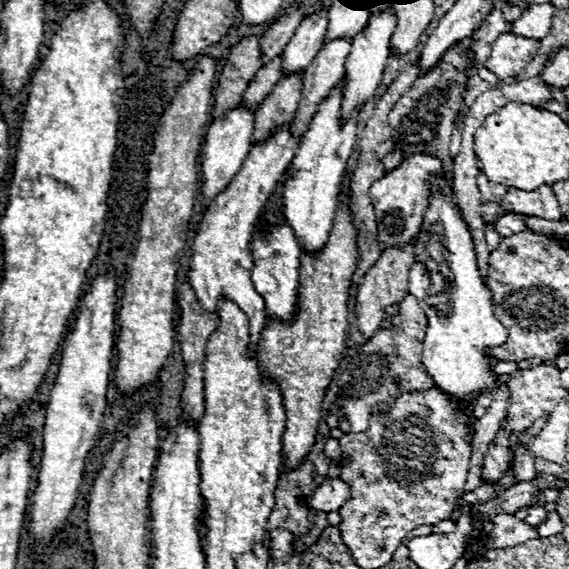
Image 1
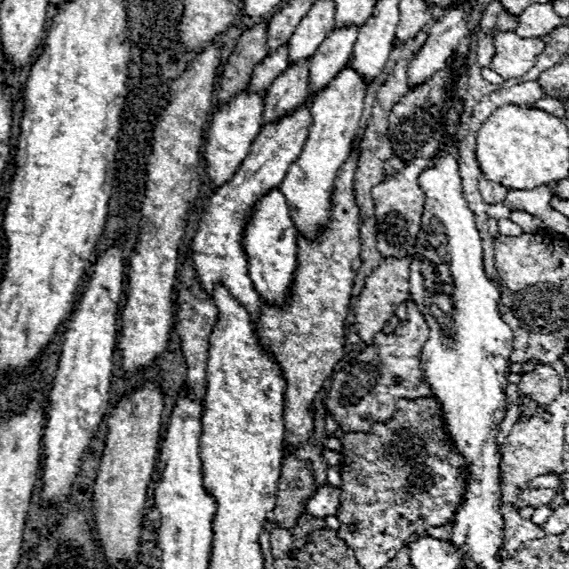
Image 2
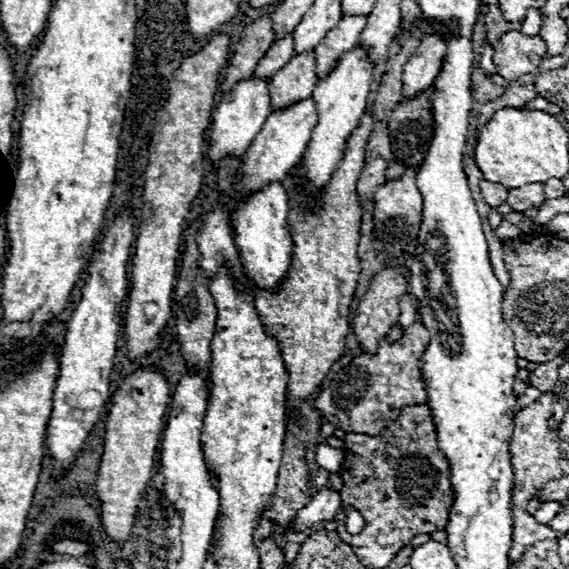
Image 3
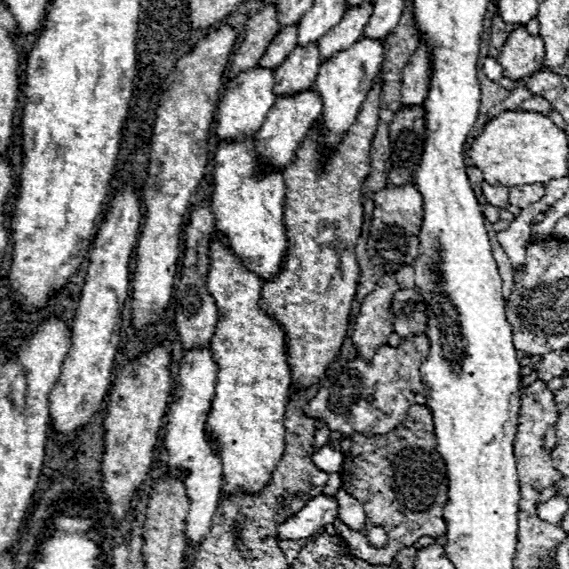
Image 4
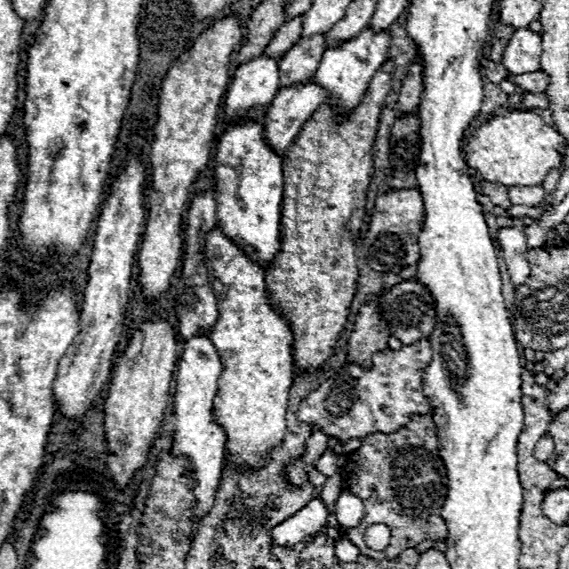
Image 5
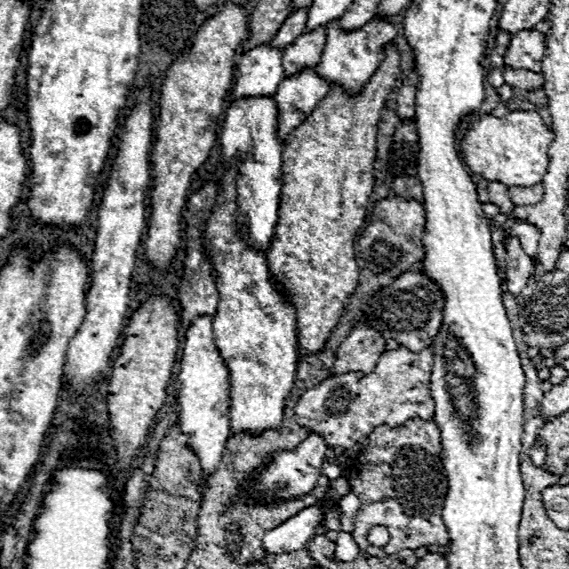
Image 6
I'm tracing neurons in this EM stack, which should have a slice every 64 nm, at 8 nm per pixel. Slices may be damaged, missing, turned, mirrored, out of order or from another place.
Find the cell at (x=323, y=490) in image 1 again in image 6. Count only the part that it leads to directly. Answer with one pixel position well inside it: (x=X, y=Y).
(x=293, y=536)

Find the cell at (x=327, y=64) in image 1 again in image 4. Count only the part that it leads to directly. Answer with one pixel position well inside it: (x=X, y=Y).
(x=347, y=33)

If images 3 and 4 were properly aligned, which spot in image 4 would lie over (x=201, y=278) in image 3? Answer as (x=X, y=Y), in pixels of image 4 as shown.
(x=201, y=278)

